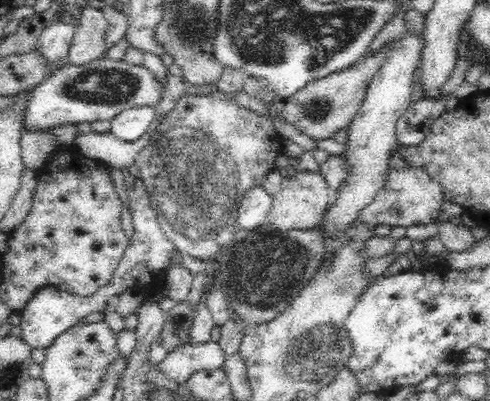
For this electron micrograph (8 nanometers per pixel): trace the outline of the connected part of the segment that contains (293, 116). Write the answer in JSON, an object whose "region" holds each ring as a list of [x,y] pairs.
{"region":[[[381,48],[374,55],[362,57],[354,65],[342,71],[327,75],[324,79],[316,79],[283,99],[275,100],[275,107],[283,120],[292,123],[298,131],[312,139],[330,139],[334,133],[348,128],[362,105],[365,93],[377,69],[382,65],[386,51]]]}

